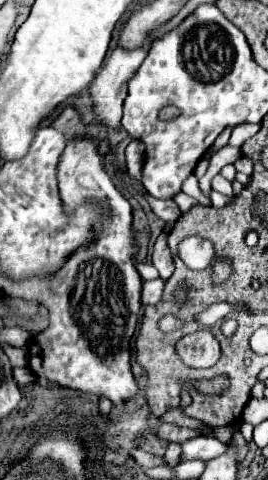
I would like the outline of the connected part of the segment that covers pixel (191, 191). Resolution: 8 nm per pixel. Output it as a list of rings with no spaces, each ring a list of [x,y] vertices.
[[[191,175],[185,183],[183,183],[183,189],[181,189],[183,193],[187,193],[187,195],[191,195],[191,197],[195,197],[199,203],[203,203],[203,205],[211,205],[211,201],[209,201],[209,197],[205,197],[203,193],[201,193],[201,189],[199,189],[199,185],[197,185],[197,177],[195,175]]]

